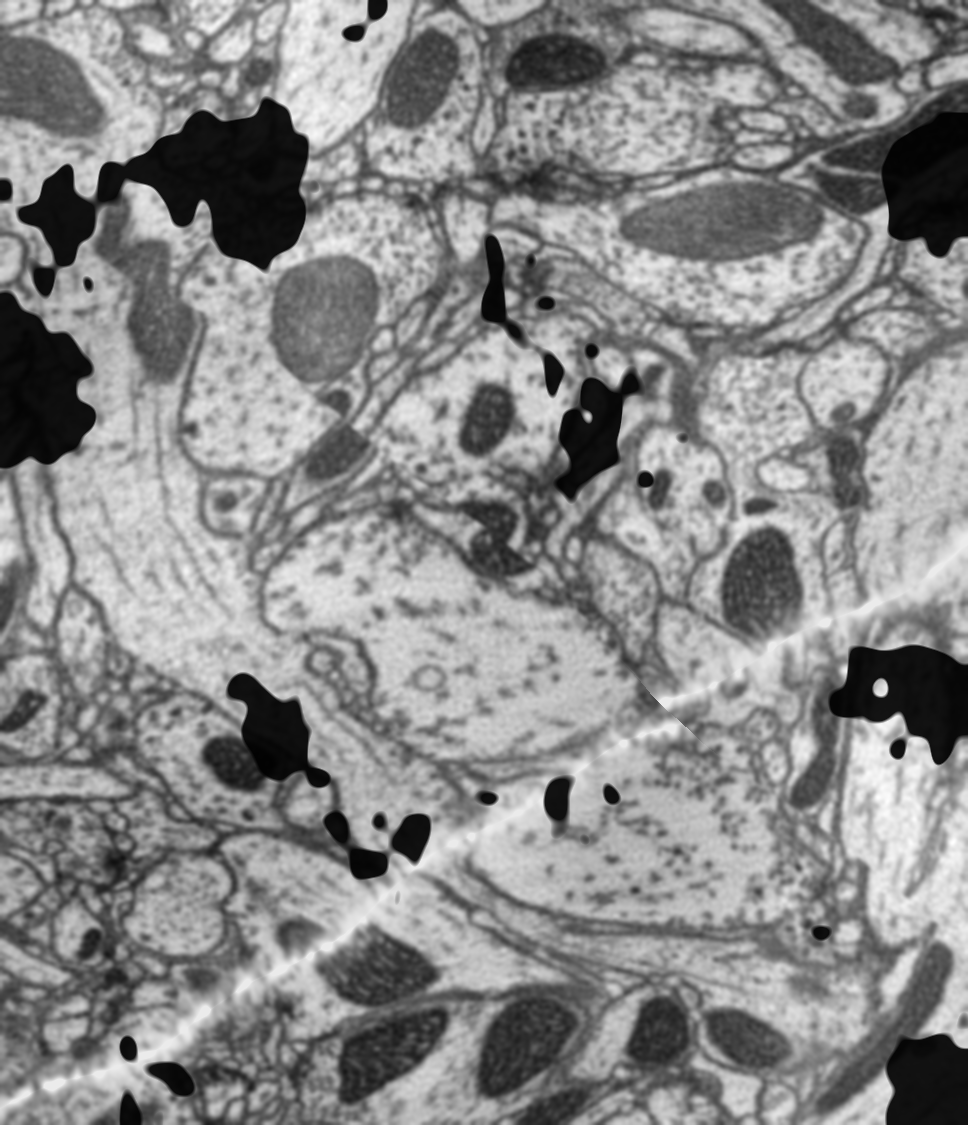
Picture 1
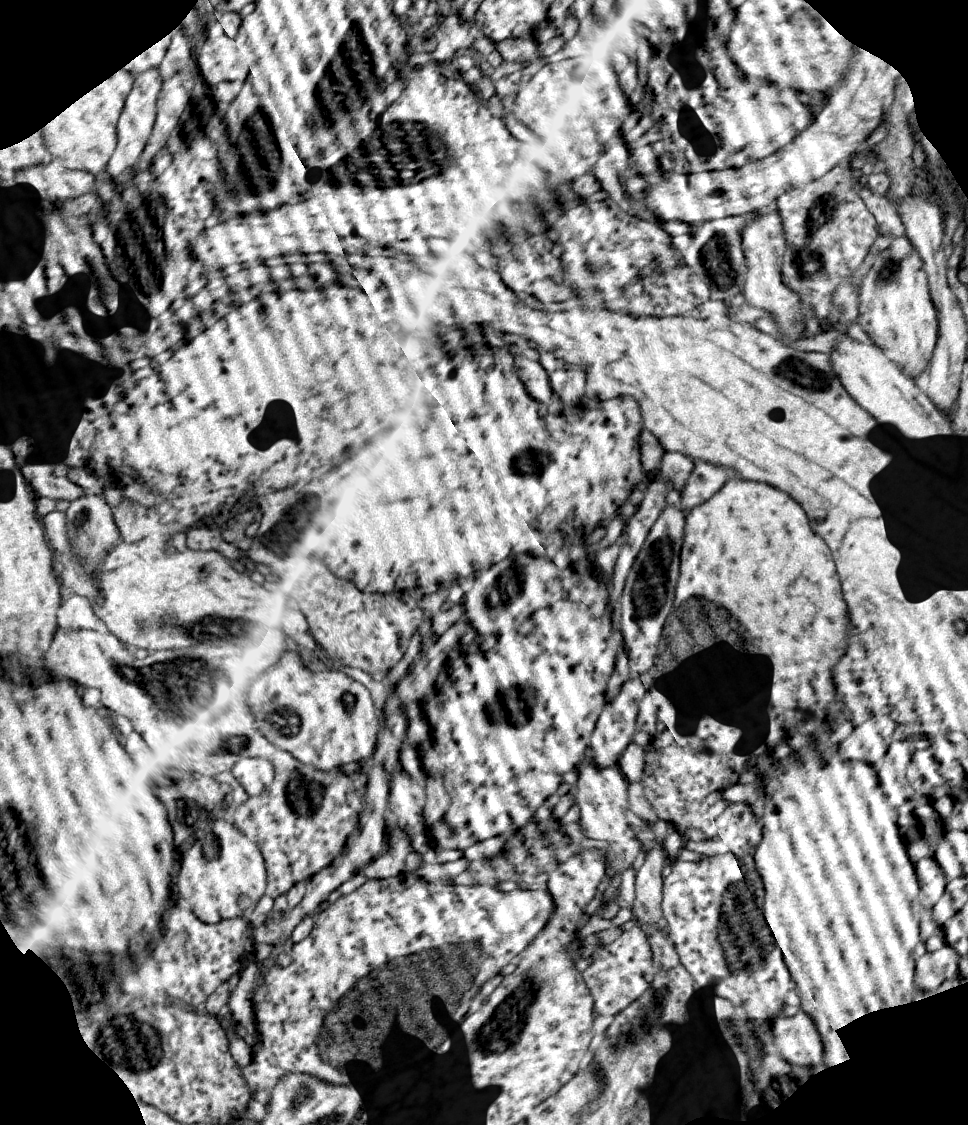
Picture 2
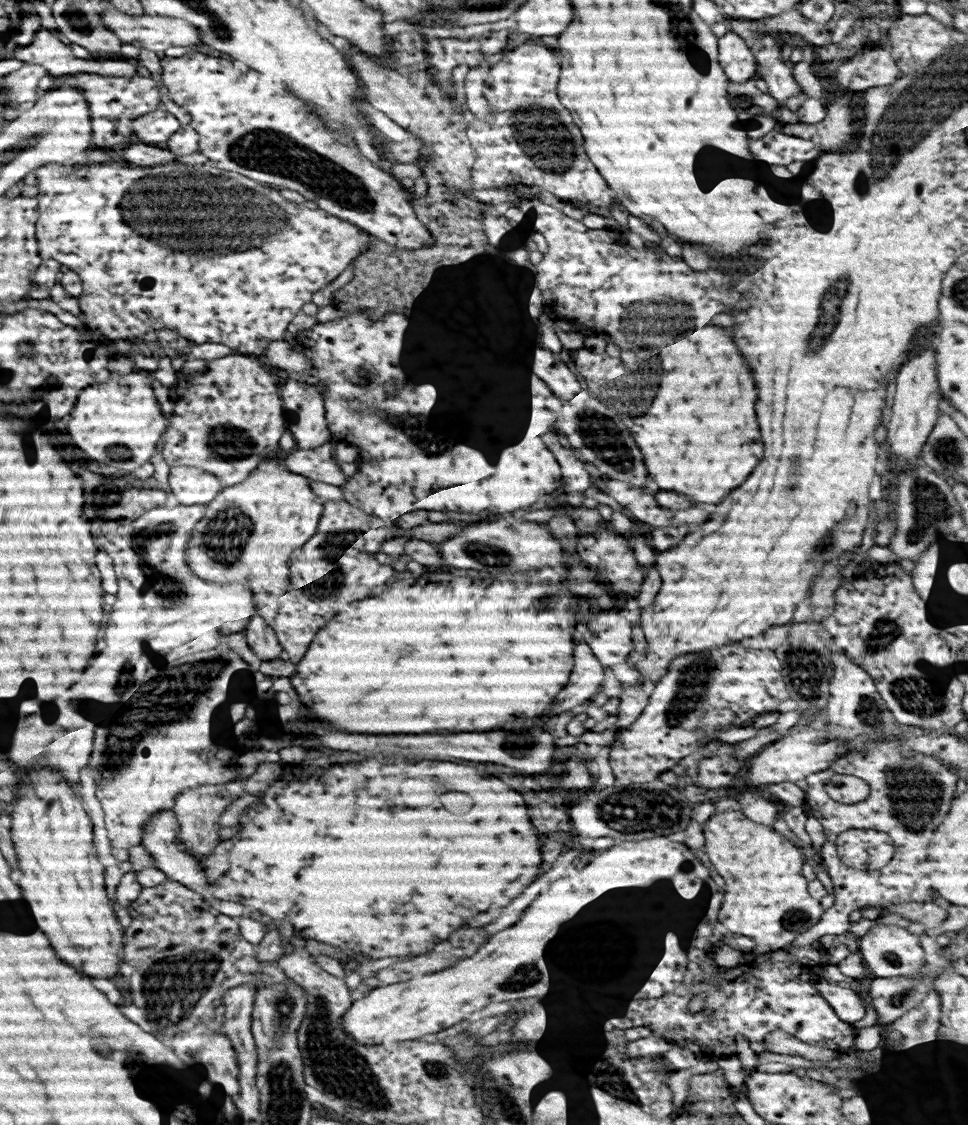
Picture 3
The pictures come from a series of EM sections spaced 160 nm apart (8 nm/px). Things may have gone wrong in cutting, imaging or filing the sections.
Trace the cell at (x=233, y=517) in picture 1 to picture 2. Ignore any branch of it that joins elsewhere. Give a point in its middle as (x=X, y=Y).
(x=702, y=482)

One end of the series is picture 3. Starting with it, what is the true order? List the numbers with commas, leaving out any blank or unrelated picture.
3, 2, 1

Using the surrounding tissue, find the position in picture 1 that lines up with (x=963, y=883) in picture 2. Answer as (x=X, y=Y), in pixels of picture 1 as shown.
(x=236, y=19)

